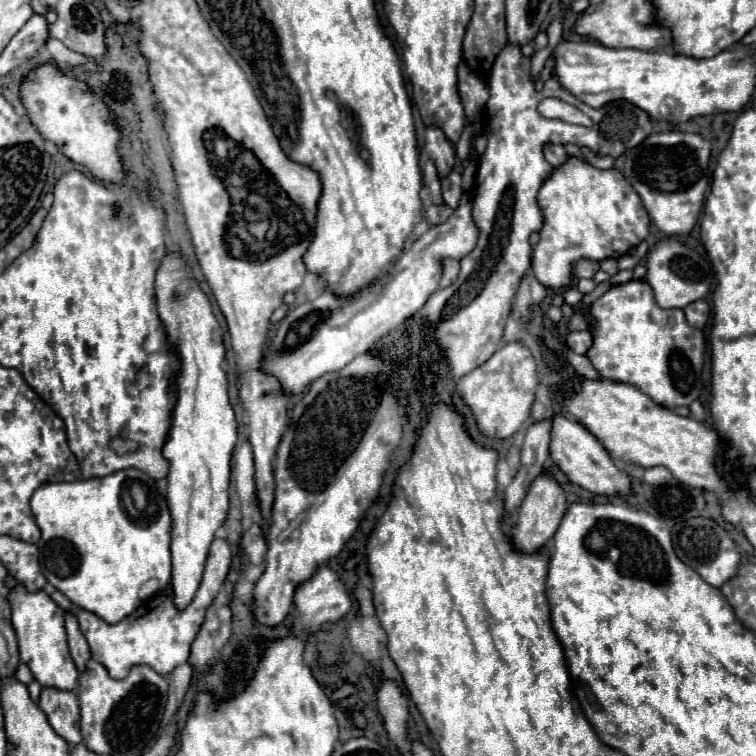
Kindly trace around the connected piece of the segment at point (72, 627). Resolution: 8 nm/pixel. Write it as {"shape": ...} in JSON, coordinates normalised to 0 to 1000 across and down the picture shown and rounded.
{"shape":[[[87,811],[87,835],[90,835],[90,853],[93,853],[93,869],[103,885],[103,890],[108,893],[114,885],[114,877],[119,872],[119,858],[116,851],[111,845],[111,840],[106,837],[103,821],[95,811]]]}

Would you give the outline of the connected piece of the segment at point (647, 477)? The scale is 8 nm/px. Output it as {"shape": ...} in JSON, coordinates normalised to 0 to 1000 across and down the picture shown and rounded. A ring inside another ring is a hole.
{"shape":[[[860,618],[852,623],[852,631],[849,631],[857,642],[881,642],[886,634],[889,634],[889,626],[881,620],[881,618]]]}

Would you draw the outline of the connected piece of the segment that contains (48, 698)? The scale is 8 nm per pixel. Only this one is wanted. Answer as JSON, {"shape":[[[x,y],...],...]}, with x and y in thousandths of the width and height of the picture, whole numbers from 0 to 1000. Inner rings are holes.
{"shape":[[[56,909],[53,938],[63,946],[66,959],[71,967],[90,980],[93,988],[103,985],[108,980],[106,964],[103,964],[103,919],[101,914],[79,914],[74,909]]]}

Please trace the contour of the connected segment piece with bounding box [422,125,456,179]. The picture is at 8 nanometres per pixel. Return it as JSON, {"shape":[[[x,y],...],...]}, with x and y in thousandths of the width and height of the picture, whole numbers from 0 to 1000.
{"shape":[[[569,165],[563,171],[563,176],[561,176],[561,194],[558,197],[574,213],[582,237],[590,234],[598,226],[598,221],[603,216],[601,192],[590,184],[590,179],[579,168]]]}

